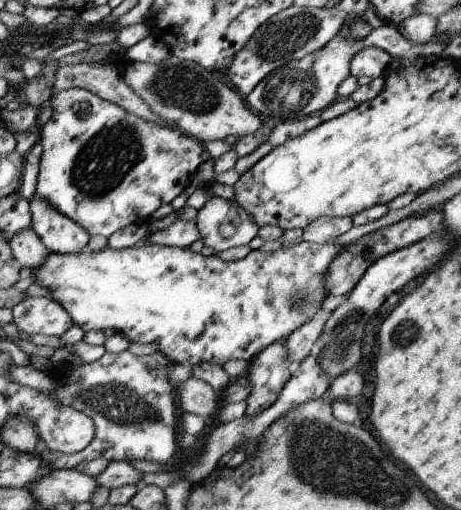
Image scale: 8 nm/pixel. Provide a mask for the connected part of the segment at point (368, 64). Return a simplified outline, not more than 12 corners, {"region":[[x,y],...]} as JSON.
{"region":[[363,47],[349,61],[355,79],[383,77],[391,57]]}

